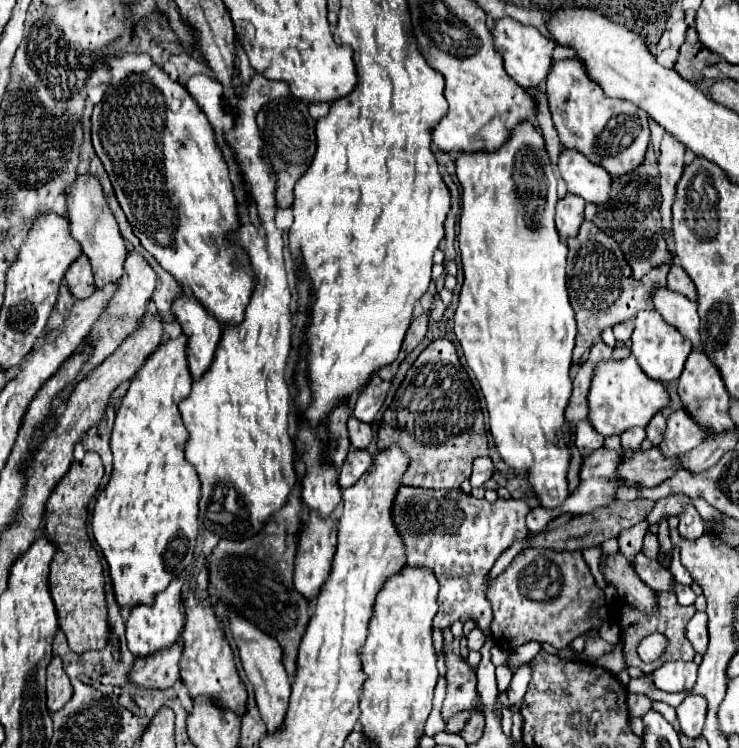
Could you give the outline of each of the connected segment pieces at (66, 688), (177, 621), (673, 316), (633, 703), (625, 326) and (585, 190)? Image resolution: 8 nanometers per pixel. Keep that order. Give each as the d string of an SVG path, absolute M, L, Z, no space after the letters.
M55 655L47 667L47 707L51 713L59 711L73 695L73 687L63 671L61 659Z
M175 577L169 587L155 597L155 607L135 607L135 611L129 613L127 619L127 647L135 657L149 657L155 655L161 649L167 649L177 643L179 633L185 625L183 613L181 613L181 585L183 579Z
M661 287L653 293L653 305L669 325L673 325L685 339L693 343L693 347L699 347L699 313L693 301L681 293Z
M629 695L627 697L627 707L631 717L643 717L651 709L651 699L645 695Z
M623 321L623 323L615 325L615 327L613 327L613 333L615 333L615 339L617 339L617 341L627 341L627 339L631 339L633 321Z
M563 149L559 153L559 161L557 161L559 173L563 177L563 181L567 183L567 191L571 195L579 195L583 197L587 203L605 203L609 199L609 191L611 191L611 177L607 175L607 171L603 171L603 167L593 165L585 155L579 155L575 149Z

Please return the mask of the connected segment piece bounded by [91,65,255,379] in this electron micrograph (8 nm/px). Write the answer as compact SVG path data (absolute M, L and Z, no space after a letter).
M153 65L145 73L131 73L119 85L107 87L103 99L91 113L91 143L143 249L149 251L157 263L175 277L177 283L189 285L193 295L203 303L201 305L193 295L179 295L171 305L171 313L187 337L187 361L191 377L199 379L215 355L223 331L221 323L237 325L243 319L245 307L255 287L255 275L251 273L247 255L241 247L227 241L227 233L239 227L237 199L233 193L227 161L215 143L213 127L185 85L173 81L159 65Z

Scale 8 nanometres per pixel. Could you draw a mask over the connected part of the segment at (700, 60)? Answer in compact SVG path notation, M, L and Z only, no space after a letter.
M689 11L687 13L687 35L685 35L685 43L681 45L681 51L679 51L679 59L675 63L675 69L681 77L697 83L699 79L699 73L717 63L719 61L719 55L715 55L713 51L709 51L697 37L697 31L695 31L695 13Z

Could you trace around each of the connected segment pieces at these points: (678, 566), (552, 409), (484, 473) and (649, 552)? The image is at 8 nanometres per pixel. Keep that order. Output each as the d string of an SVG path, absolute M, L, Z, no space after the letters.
M679 556L672 558L670 571L674 575L677 582L682 585L690 586L693 583L693 579L690 573L683 567Z
M531 119L521 121L513 131L511 137L507 139L507 143L503 147L499 147L497 151L475 151L475 153L459 153L455 159L455 173L461 185L461 215L459 215L459 253L461 253L461 263L463 263L463 287L459 293L459 303L455 309L455 317L453 317L453 333L463 349L463 355L469 363L469 367L473 369L481 391L485 395L487 401L487 409L489 409L489 431L495 439L497 451L503 457L503 461L513 467L513 469L527 469L529 471L529 481L541 501L541 505L545 507L557 507L559 503L563 503L567 499L567 469L569 469L569 449L565 445L563 439L563 425L565 425L565 407L569 403L571 397L571 377L569 377L569 367L571 367L571 351L575 347L575 333L577 333L577 325L575 325L575 313L571 309L569 303L569 295L567 295L567 285L565 285L565 263L567 263L567 245L559 239L557 231L555 231L555 223L553 223L553 215L555 215L555 203L557 203L557 179L553 173L553 165L549 161L547 149L545 149L545 141L541 131L537 129L537 125Z
M477 457L473 461L473 473L471 473L471 487L481 487L485 481L491 479L491 475L495 473L495 465L489 457Z
M647 533L643 539L643 555L647 555L649 559L657 559L659 553L659 543L657 543L657 535L655 533Z

